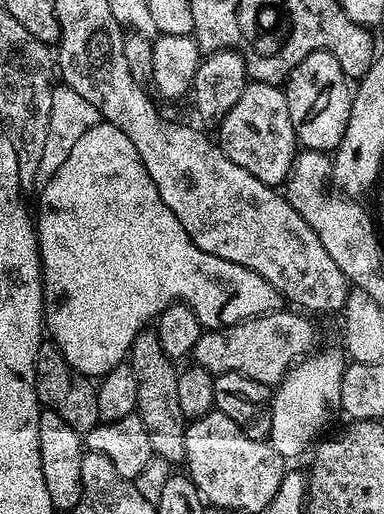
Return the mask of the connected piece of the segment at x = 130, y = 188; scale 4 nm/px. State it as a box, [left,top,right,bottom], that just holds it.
[34,123,280,379]

